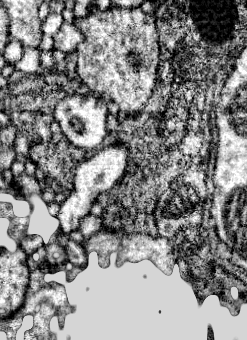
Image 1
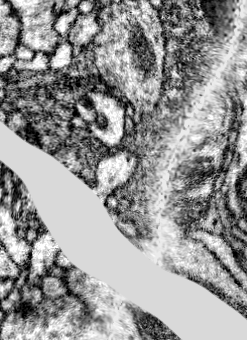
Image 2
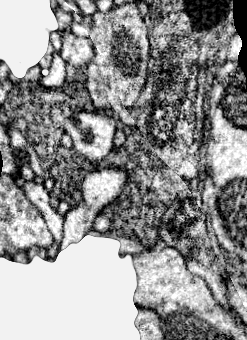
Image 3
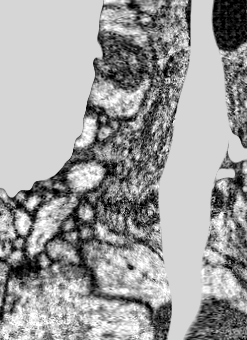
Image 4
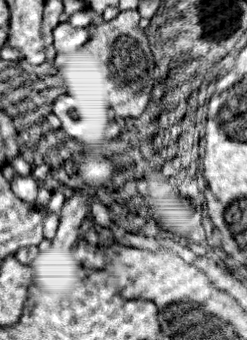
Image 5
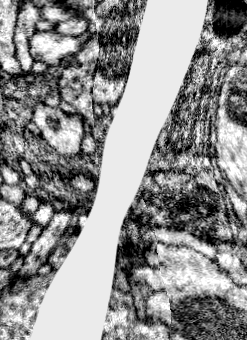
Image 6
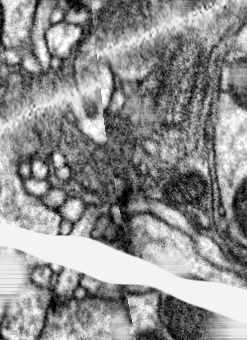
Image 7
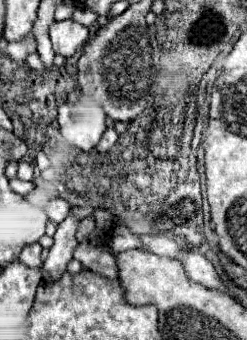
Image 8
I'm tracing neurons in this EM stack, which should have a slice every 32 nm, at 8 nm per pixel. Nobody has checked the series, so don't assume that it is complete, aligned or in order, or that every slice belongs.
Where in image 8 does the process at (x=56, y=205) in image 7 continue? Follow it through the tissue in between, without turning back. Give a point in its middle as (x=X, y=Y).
(x=37, y=197)

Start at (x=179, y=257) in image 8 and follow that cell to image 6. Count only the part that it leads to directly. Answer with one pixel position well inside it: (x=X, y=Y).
(x=230, y=263)

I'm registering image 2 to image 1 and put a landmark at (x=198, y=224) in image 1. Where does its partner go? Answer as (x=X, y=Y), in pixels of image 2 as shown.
(x=208, y=194)

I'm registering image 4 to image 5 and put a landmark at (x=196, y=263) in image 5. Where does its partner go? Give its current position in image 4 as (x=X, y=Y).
(x=222, y=262)

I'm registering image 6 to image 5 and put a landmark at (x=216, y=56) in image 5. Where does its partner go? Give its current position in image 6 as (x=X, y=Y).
(x=226, y=49)

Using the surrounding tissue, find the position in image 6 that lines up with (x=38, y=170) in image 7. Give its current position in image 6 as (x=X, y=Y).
(x=9, y=177)

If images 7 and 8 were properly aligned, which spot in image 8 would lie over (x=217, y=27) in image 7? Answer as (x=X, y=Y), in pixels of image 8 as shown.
(x=207, y=55)

